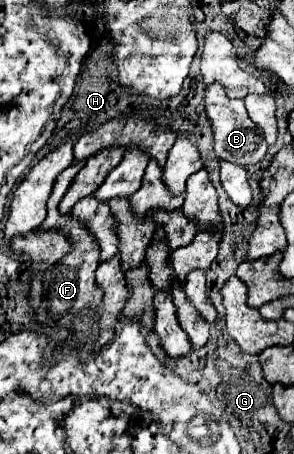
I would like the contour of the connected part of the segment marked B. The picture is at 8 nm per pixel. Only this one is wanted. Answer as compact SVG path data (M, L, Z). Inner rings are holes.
M210 83L206 85L204 107L206 107L206 115L210 119L212 133L214 133L214 153L220 159L236 163L236 165L244 165L244 167L264 159L268 151L268 143L264 143L264 135L260 135L260 129L248 117L242 99L228 99L220 83Z

